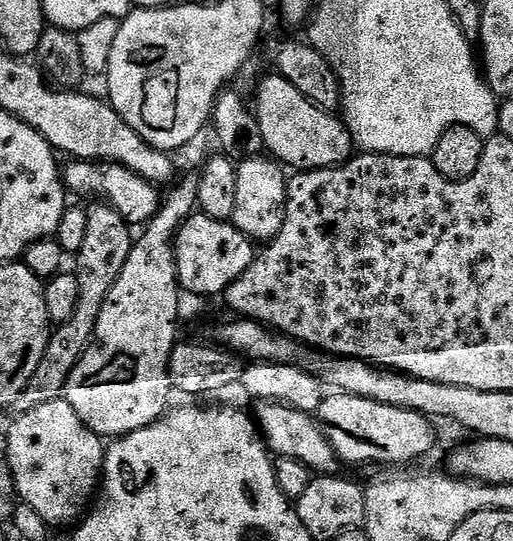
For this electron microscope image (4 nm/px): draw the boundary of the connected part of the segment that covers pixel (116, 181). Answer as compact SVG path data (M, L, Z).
M70 160L67 163L64 166L64 181L71 195L94 198L90 200L112 206L134 228L145 227L146 223L156 216L160 207L160 194L158 198L159 187L155 183L141 178L136 172L124 168L118 162Z

